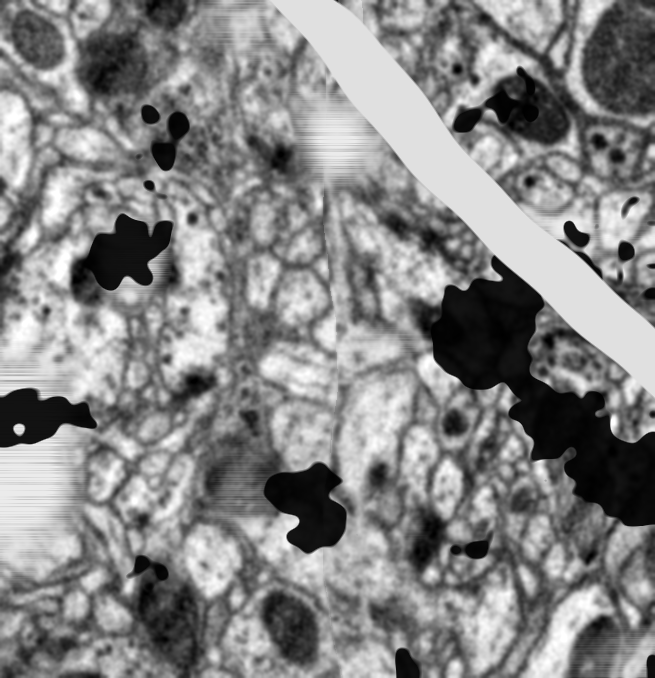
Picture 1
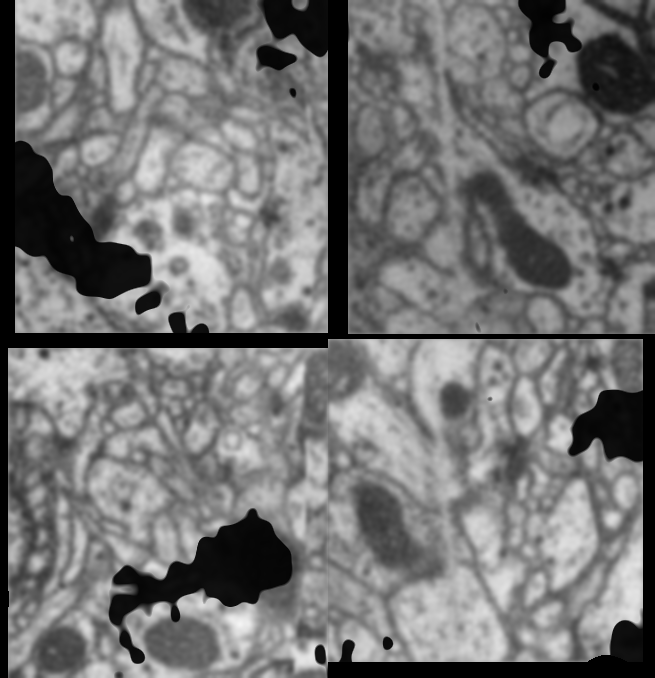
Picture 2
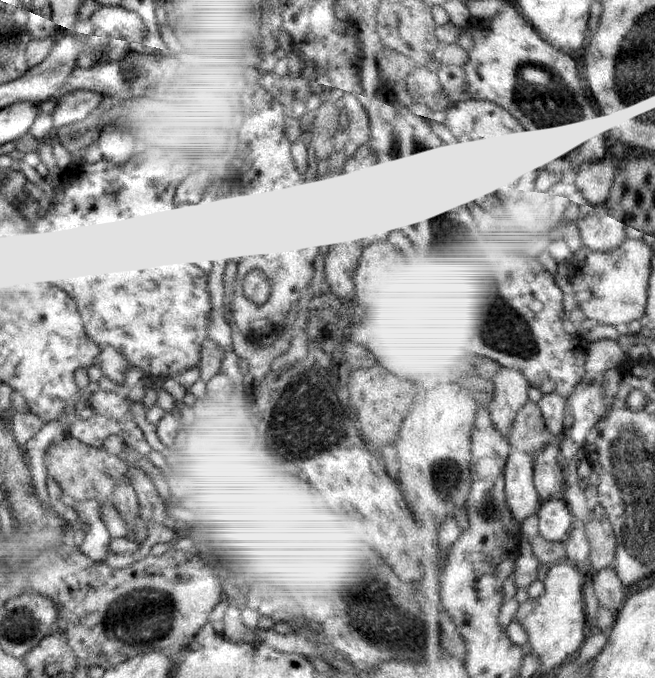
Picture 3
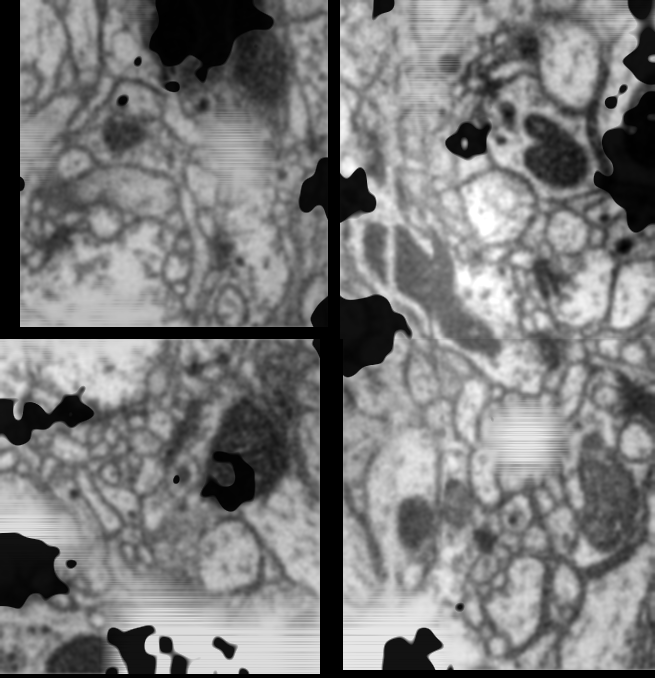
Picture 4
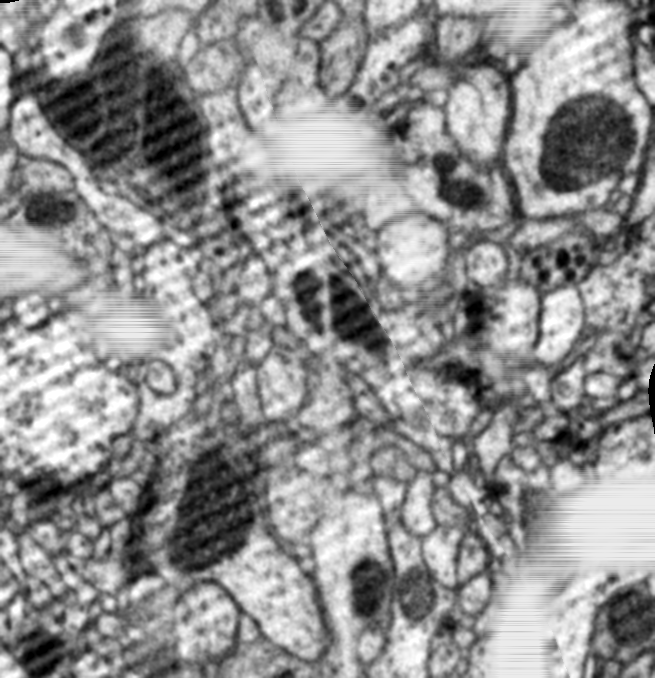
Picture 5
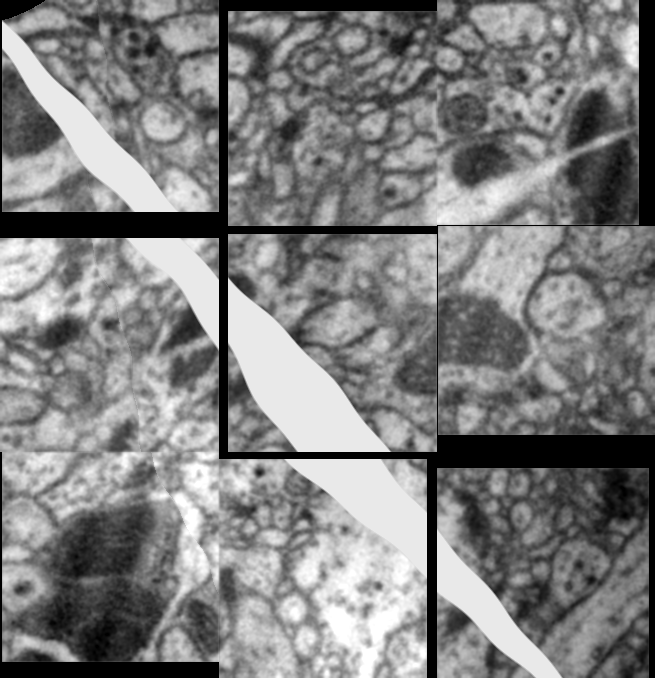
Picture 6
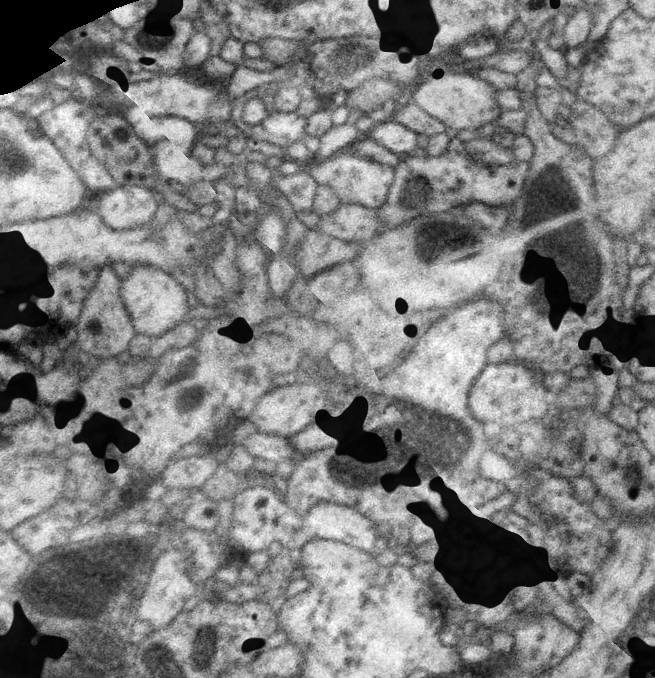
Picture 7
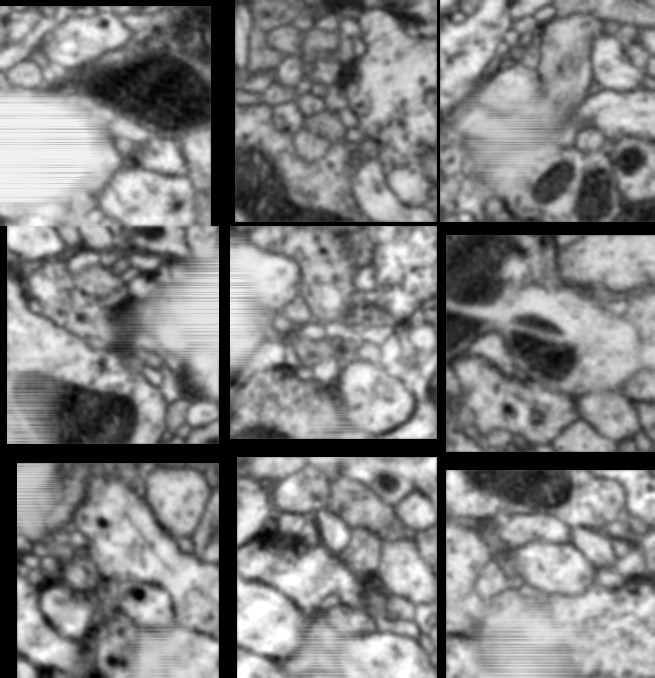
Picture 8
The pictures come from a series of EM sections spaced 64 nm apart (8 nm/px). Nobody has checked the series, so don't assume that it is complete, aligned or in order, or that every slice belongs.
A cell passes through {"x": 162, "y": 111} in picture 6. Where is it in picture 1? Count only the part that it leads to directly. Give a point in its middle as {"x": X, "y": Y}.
{"x": 544, "y": 189}

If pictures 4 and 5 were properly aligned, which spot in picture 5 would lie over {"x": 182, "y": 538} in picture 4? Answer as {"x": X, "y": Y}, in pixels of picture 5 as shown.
{"x": 158, "y": 603}

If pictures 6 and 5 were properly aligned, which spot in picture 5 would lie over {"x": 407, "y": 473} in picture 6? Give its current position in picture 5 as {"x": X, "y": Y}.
{"x": 107, "y": 430}

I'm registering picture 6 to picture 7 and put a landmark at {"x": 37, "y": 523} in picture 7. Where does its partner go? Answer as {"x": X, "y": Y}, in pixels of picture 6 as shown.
{"x": 67, "y": 487}

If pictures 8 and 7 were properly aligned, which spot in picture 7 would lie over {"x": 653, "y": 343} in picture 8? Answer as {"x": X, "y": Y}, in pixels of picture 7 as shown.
{"x": 372, "y": 311}

